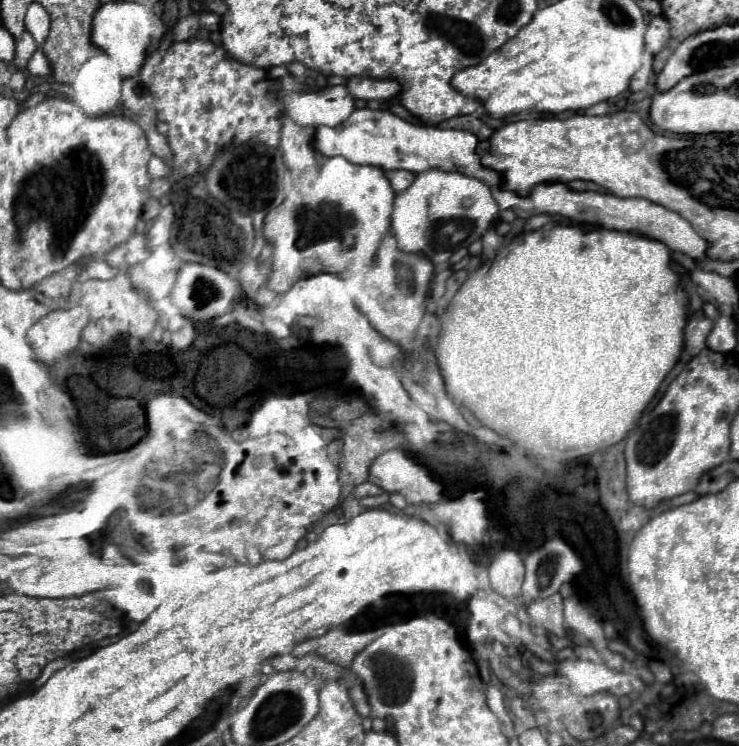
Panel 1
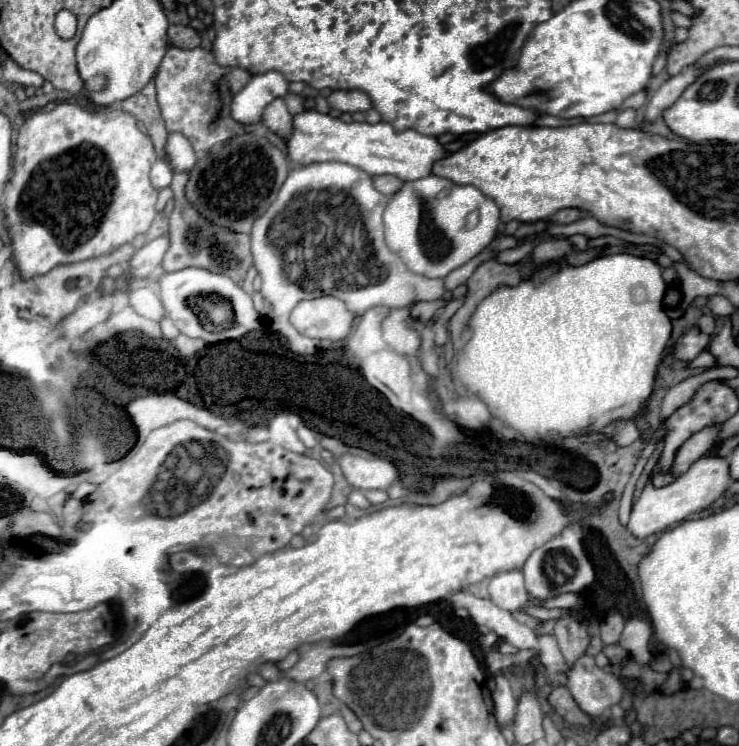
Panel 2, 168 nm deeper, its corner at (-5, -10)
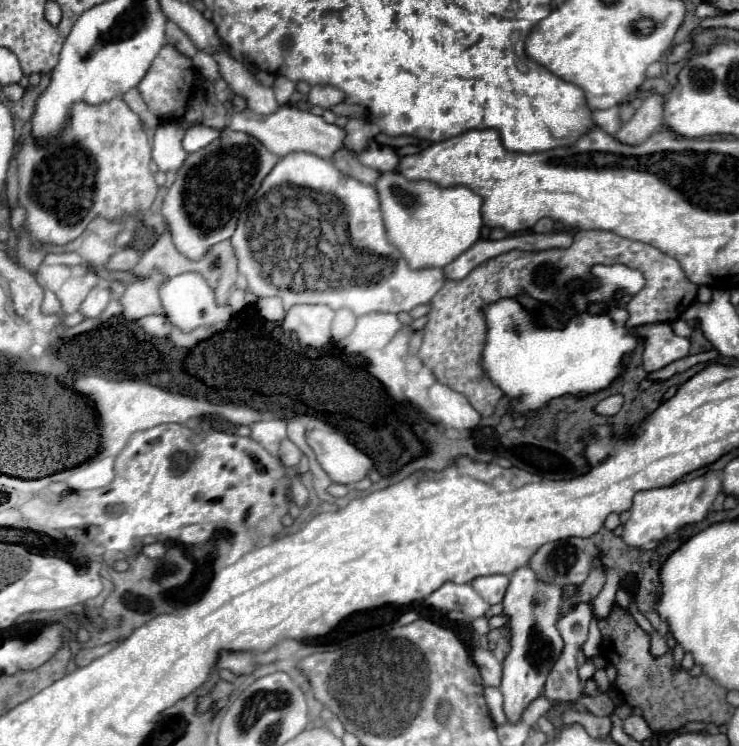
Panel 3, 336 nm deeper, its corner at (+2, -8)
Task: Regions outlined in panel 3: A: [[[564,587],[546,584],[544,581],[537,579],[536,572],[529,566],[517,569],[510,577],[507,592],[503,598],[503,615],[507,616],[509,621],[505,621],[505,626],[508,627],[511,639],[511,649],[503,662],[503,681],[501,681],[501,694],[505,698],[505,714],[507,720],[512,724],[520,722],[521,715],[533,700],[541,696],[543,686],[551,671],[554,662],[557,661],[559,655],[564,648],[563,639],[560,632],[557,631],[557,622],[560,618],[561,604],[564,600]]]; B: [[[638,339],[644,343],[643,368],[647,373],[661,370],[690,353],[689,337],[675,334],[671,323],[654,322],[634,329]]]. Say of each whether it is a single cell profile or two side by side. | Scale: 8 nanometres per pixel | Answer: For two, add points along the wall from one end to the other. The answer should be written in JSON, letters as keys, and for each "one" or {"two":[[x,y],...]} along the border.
{"A":"one","B":"one"}

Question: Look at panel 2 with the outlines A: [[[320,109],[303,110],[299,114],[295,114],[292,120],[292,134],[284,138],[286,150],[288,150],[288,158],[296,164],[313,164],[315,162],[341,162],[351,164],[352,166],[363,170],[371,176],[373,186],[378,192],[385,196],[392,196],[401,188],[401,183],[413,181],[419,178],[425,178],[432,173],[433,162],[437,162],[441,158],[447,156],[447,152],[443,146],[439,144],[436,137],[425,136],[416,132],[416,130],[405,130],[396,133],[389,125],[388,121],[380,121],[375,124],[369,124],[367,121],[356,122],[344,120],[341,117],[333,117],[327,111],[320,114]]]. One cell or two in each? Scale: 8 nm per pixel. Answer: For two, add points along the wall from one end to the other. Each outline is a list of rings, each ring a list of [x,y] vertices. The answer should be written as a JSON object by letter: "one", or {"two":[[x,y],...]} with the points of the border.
{"A":{"two":[[371,177],[374,174],[390,174],[395,175],[401,182]]}}

